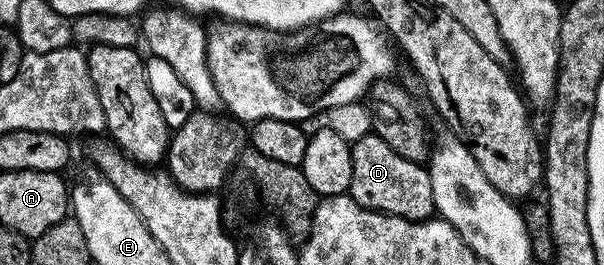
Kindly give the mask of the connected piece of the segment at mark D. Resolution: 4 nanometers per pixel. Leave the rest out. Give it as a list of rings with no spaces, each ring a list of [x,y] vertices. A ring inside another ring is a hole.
[[[374,133],[361,137],[356,143],[351,144],[351,156],[353,157],[353,181],[349,194],[353,201],[357,201],[357,205],[370,211],[380,211],[383,215],[396,215],[402,219],[416,221],[426,221],[436,214],[431,173],[424,164],[414,163],[393,153],[393,149],[385,145],[380,135]]]

